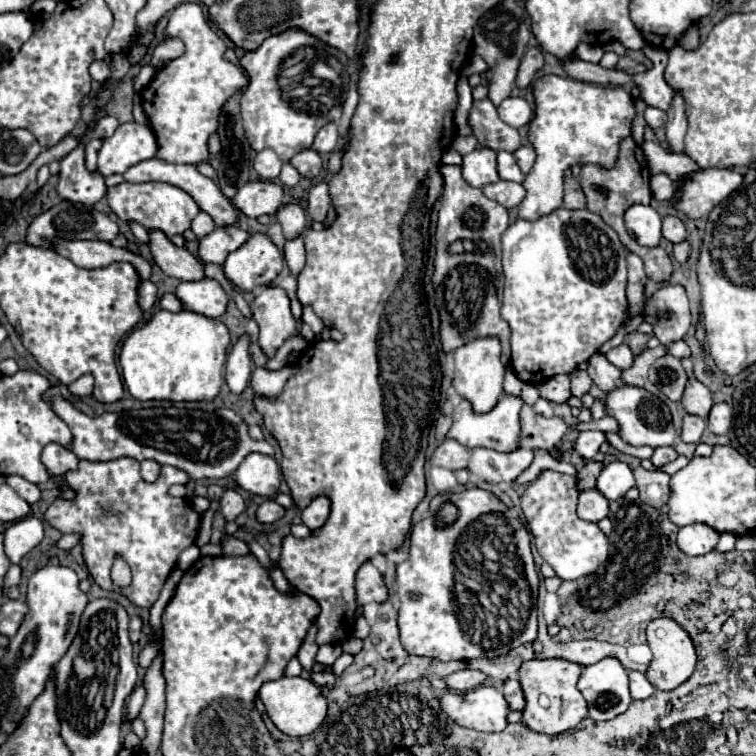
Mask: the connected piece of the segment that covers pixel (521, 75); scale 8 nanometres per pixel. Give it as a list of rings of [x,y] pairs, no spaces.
[[[531,47],[531,49],[523,55],[523,61],[521,61],[521,65],[519,65],[517,87],[519,87],[519,89],[525,89],[525,87],[533,81],[535,73],[537,73],[541,67],[543,67],[543,53],[541,53],[539,47]]]

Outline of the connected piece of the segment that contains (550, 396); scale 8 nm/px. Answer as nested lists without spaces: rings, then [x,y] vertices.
[[[563,373],[551,377],[551,381],[545,381],[543,385],[537,385],[537,389],[543,399],[553,403],[565,403],[571,397],[569,383],[571,383],[571,373]]]

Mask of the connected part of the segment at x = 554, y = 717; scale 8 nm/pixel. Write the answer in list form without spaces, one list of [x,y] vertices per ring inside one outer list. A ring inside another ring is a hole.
[[[531,659],[525,661],[519,669],[519,683],[525,695],[523,723],[545,735],[559,735],[569,729],[575,729],[587,717],[587,701],[577,689],[581,677],[581,667],[565,659]]]

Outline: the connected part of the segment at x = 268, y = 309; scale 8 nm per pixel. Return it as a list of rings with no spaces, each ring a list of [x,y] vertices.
[[[265,287],[251,305],[253,317],[259,323],[259,347],[267,357],[295,335],[297,321],[291,315],[289,299],[279,287]]]

